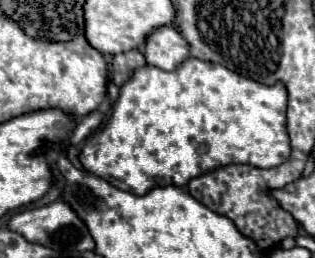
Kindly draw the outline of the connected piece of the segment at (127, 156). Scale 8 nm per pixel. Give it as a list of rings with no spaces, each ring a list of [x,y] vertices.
[[[187,58],[173,72],[147,64],[137,68],[131,78],[123,82],[109,122],[85,138],[79,160],[87,172],[137,196],[155,184],[185,186],[191,178],[233,162],[271,168],[283,164],[291,154],[285,130],[285,110],[287,90],[283,84],[255,84],[255,80],[247,80],[221,64],[211,64],[199,58]]]

